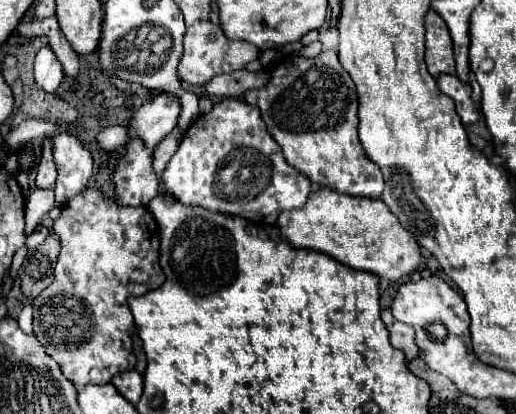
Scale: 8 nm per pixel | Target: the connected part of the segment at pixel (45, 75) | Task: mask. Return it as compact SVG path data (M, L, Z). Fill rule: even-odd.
M50 47L38 51L34 61L34 77L36 77L36 85L46 93L54 93L58 89L64 73L60 61L54 57Z

